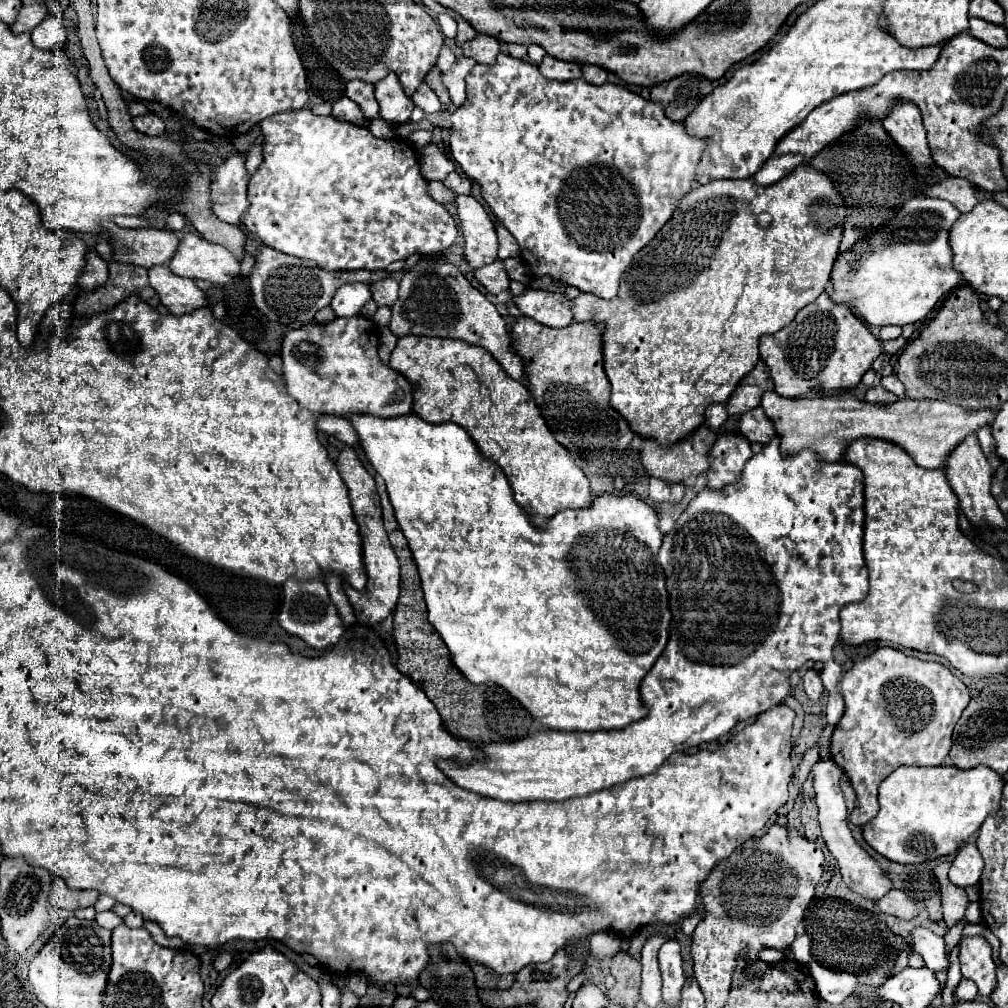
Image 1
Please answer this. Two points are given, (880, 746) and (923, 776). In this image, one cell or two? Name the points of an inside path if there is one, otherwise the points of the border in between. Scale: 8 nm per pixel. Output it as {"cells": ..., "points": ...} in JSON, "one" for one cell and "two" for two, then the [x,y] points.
{"cells":"two","points":[[862,828],[878,814],[878,789],[880,783],[890,773],[893,773],[901,766],[931,767],[944,764]]}

